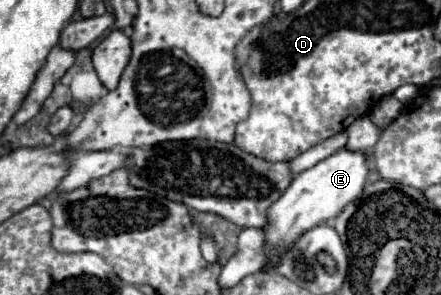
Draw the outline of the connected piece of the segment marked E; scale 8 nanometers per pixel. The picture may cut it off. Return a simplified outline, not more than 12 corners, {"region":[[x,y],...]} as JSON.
{"region":[[339,148],[267,212],[269,258],[363,192],[365,150]]}

